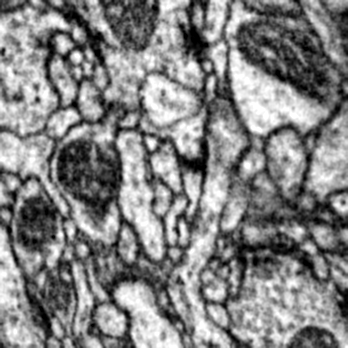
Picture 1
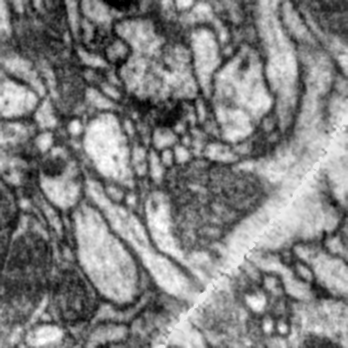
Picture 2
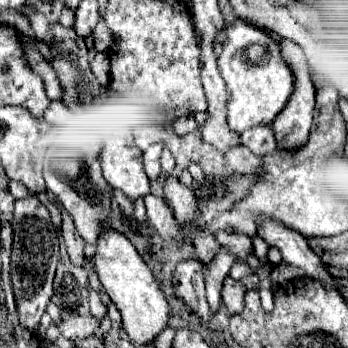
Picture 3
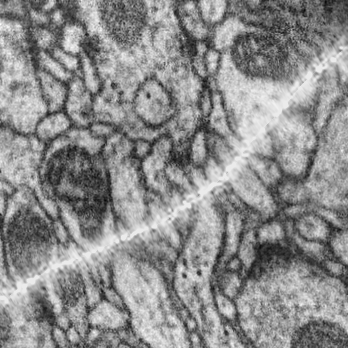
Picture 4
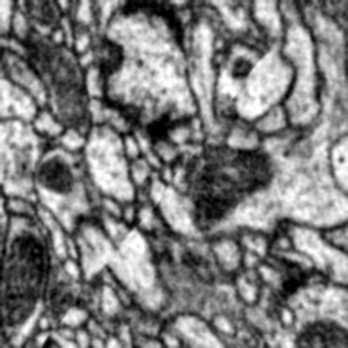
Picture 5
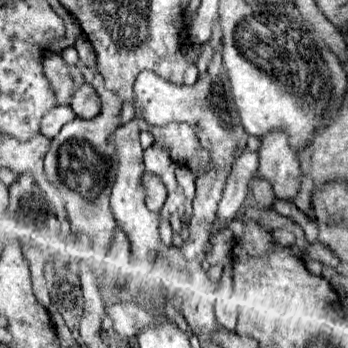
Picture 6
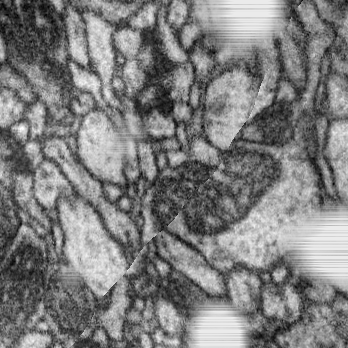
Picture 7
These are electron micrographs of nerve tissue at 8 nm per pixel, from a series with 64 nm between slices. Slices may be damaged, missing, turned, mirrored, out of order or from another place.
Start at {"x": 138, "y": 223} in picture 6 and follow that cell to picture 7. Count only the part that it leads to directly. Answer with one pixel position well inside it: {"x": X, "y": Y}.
{"x": 100, "y": 149}

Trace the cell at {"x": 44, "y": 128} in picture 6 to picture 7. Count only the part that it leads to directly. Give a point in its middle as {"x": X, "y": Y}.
{"x": 37, "y": 118}

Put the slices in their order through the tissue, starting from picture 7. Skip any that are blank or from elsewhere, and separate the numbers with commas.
7, 2, 5, 3, 4, 1, 6

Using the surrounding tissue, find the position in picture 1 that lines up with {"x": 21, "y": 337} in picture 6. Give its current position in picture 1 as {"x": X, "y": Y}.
{"x": 14, "y": 334}

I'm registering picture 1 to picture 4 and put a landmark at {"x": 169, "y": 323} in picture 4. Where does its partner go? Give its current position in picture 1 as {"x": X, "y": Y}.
{"x": 161, "y": 329}

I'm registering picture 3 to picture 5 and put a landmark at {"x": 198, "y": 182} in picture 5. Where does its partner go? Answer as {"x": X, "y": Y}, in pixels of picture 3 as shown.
{"x": 189, "y": 195}

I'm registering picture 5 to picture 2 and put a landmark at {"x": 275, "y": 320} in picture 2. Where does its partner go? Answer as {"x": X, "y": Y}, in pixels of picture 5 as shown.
{"x": 279, "y": 314}

